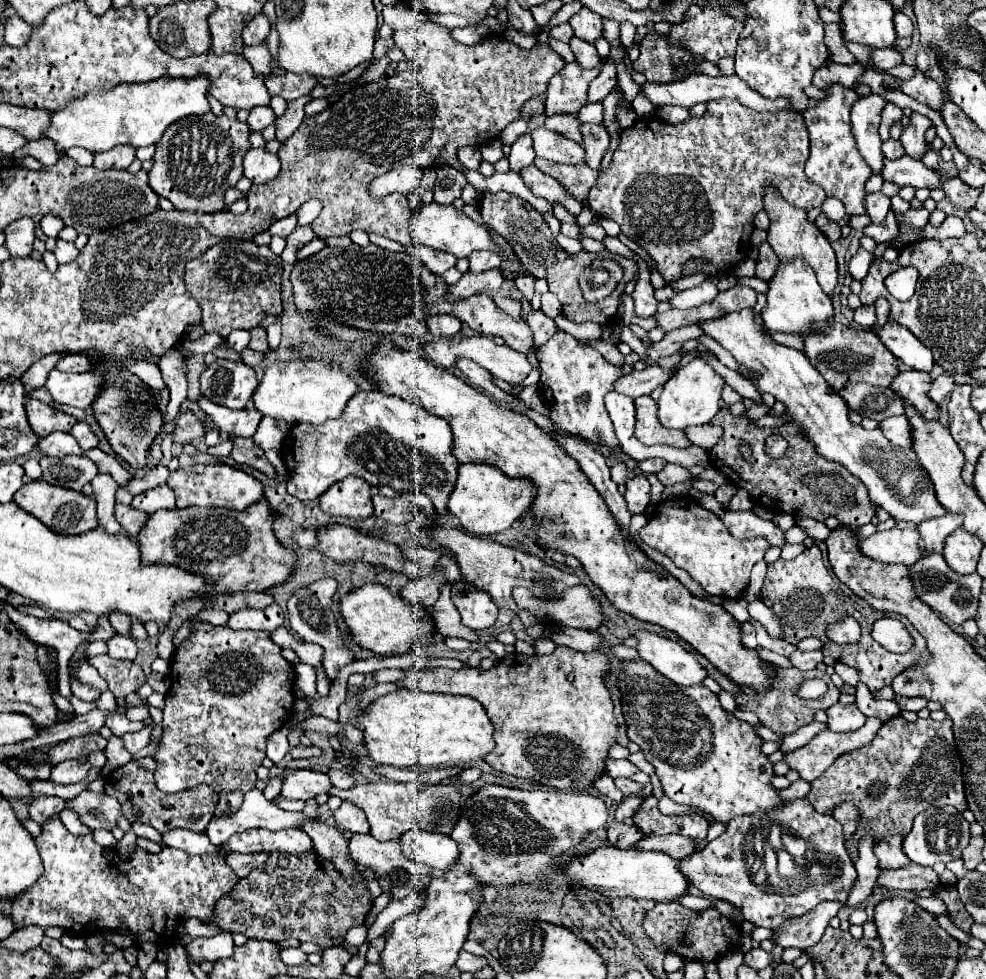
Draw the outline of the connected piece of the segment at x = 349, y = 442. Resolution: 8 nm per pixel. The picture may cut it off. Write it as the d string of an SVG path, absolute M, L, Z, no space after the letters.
M380 391L356 393L338 419L326 421L322 425L294 425L282 445L282 455L290 475L286 489L300 501L314 501L336 481L344 479L346 475L356 475L374 487L390 485L396 491L424 491L440 515L448 513L446 503L456 483L460 465L452 455L452 431L444 419L430 415L416 403L384 395Z

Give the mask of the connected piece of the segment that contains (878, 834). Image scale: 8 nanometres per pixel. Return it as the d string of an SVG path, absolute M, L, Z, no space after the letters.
M902 717L888 719L868 745L844 753L816 781L812 781L808 799L818 813L826 815L842 801L852 801L860 809L860 827L854 835L852 847L858 847L860 835L868 829L874 833L876 841L886 835L905 837L912 829L914 817L934 803L946 805L948 801L948 805L962 813L966 809L966 797L952 721L934 721L928 717L908 723Z

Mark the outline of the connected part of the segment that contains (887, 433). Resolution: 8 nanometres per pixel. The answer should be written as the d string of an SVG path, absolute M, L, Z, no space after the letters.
M904 415L898 417L886 417L884 421L878 423L882 429L884 437L898 447L912 447L912 437L910 437L910 423L906 421Z

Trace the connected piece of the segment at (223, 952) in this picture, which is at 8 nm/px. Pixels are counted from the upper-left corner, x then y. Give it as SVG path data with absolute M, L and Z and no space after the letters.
M220 933L216 937L198 937L186 945L188 951L188 963L202 963L202 961L220 961L228 959L234 953L234 943L230 933Z

